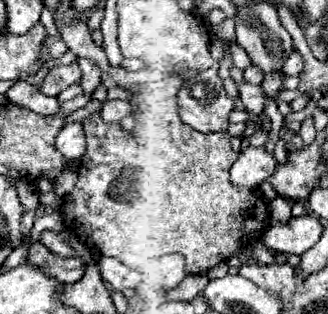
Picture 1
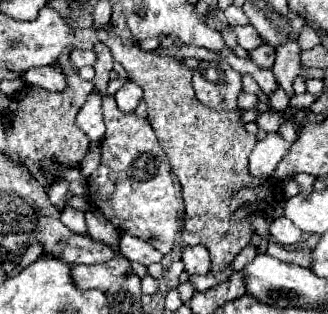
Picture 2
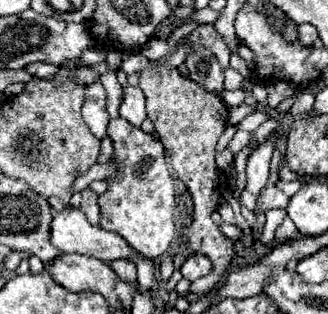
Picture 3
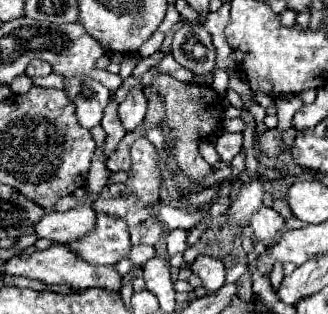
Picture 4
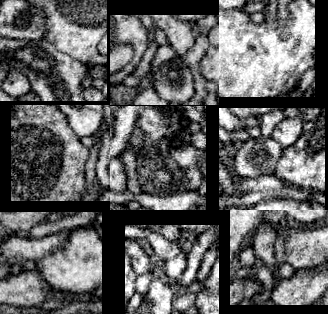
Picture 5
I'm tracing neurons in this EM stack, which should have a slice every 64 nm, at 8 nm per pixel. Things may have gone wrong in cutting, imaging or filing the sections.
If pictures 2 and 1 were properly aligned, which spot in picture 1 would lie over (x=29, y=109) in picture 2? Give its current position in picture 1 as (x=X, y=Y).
(x=13, y=123)

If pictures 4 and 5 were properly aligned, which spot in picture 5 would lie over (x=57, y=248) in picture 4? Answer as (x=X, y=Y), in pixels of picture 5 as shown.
(x=36, y=271)

